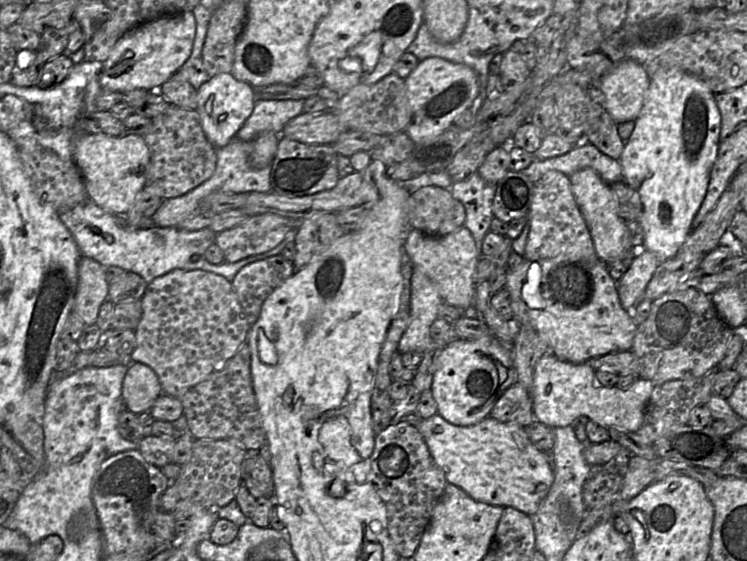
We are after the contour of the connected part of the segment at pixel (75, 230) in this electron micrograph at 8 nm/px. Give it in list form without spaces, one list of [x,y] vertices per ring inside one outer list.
[[[87,199],[73,209],[64,212],[60,215],[60,219],[72,234],[82,256],[92,258],[104,267],[117,266],[126,272],[136,273],[140,275],[147,282],[147,284],[151,283],[154,279],[174,270],[203,270],[222,276],[232,283],[241,269],[252,263],[267,259],[266,252],[256,256],[248,257],[235,263],[229,263],[225,261],[219,265],[212,264],[206,258],[206,251],[212,244],[215,243],[217,234],[210,228],[205,228],[198,231],[186,231],[179,227],[163,228],[155,226],[145,230],[133,228],[123,229],[123,227],[120,227],[116,224],[113,214],[103,210],[90,199]]]

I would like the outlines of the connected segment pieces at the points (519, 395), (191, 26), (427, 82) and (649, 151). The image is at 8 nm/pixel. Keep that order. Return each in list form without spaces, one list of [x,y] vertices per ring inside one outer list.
[[[519,382],[514,383],[496,401],[489,417],[502,423],[528,426],[534,420],[530,392]]]
[[[193,11],[161,16],[142,23],[121,36],[103,63],[100,85],[103,90],[160,88],[187,61],[194,44],[196,21]]]
[[[438,57],[420,61],[404,80],[413,112],[405,133],[415,144],[428,144],[434,141],[453,125],[458,115],[472,106],[480,92],[478,78],[472,68]]]
[[[670,68],[658,69],[651,74],[649,87],[643,102],[643,107],[635,122],[635,128],[628,141],[626,141],[623,152],[618,161],[622,167],[623,181],[634,191],[636,191],[641,199],[642,215],[639,222],[644,231],[643,249],[653,252],[660,259],[660,261],[667,260],[675,256],[681,246],[684,244],[687,236],[691,232],[691,223],[693,218],[695,217],[705,198],[711,168],[718,155],[719,138],[721,132],[721,115],[715,100],[715,93],[702,78],[680,69]]]

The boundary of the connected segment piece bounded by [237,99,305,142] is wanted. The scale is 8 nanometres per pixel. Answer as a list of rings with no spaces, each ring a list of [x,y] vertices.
[[[304,99],[257,100],[251,116],[237,133],[244,142],[252,142],[262,132],[274,132],[281,137],[285,125],[303,113]]]

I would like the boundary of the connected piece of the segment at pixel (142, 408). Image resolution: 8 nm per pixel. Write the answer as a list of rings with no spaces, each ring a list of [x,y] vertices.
[[[140,362],[129,365],[122,386],[125,410],[136,415],[150,412],[162,393],[159,378],[152,368]]]

